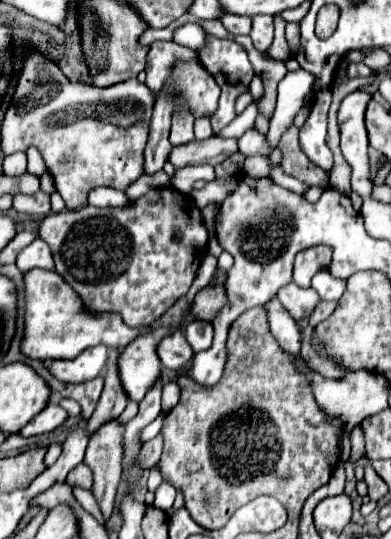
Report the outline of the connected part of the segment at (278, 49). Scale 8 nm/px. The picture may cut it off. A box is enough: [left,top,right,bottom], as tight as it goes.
[264,16,290,62]

